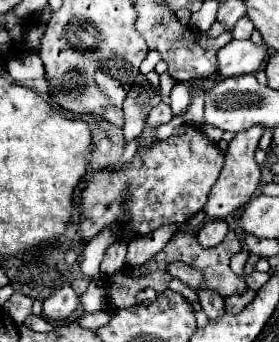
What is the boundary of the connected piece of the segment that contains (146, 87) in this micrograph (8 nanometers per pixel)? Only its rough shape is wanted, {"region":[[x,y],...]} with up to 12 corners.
{"region":[[137,75],[123,103],[125,143],[137,139],[161,103],[159,75]]}

